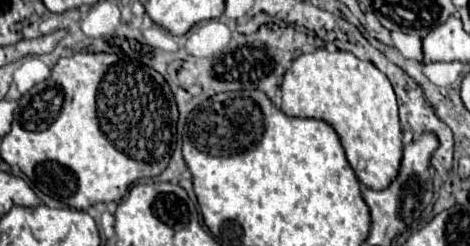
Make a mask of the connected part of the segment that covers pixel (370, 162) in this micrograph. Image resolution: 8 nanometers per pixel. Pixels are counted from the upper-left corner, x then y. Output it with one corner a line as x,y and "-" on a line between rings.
319,48
309,54
301,54
299,58
293,60
291,68
285,72
281,92
283,92
281,110
287,116
315,118
333,126
333,130
341,138
347,160
361,184
365,184
371,190
385,190
393,182
393,178
397,178
401,168
401,158
403,158
403,142
401,142
403,132
399,126
393,86
389,78
377,70
377,66
355,58
351,52
341,52
341,50
329,52
325,48

